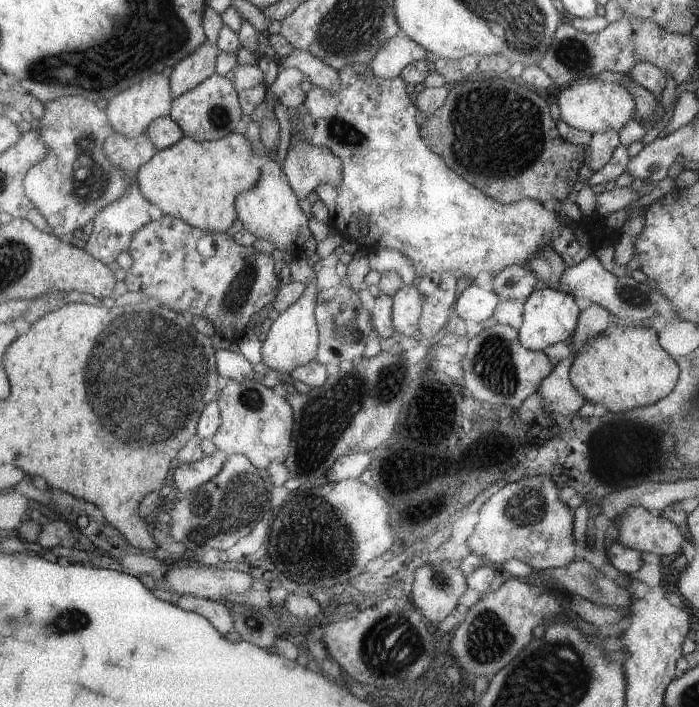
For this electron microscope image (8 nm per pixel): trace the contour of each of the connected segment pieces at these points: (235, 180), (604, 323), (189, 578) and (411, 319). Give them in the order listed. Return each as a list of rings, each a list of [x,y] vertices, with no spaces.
[[[230,133],[218,140],[195,141],[183,136],[177,143],[163,149],[157,149],[156,155],[137,168],[137,188],[150,204],[154,204],[162,214],[183,220],[189,226],[204,232],[228,232],[236,218],[235,201],[237,194],[253,188],[259,178],[259,168],[251,164],[251,146],[249,140],[241,134]]]
[[[586,303],[583,306],[577,330],[574,331],[571,339],[575,355],[589,338],[595,338],[607,328],[610,319],[612,319],[610,313],[597,304]]]
[[[209,565],[181,566],[169,569],[165,582],[180,595],[192,595],[205,599],[228,594],[245,594],[254,579],[239,570],[219,570]]]
[[[401,282],[392,297],[392,322],[395,333],[417,336],[421,309],[421,294],[417,285]]]

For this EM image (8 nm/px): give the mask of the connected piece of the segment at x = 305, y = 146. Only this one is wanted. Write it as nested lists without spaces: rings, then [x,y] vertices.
[[[301,134],[290,138],[290,144],[281,164],[288,184],[296,197],[304,200],[321,183],[341,184],[341,162],[327,148],[303,142]]]

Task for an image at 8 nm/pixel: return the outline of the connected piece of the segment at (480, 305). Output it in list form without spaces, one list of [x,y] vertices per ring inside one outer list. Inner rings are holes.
[[[473,282],[456,296],[454,309],[459,319],[481,323],[492,316],[498,302],[499,298],[493,290],[481,288]]]

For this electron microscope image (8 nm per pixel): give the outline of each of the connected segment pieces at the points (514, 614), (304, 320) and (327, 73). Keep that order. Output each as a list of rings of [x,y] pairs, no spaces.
[[[511,577],[494,592],[485,594],[459,618],[461,622],[457,623],[449,646],[455,652],[461,670],[465,670],[469,676],[489,678],[517,656],[517,652],[531,640],[531,630],[543,618],[559,612],[559,602],[545,587],[523,584],[517,578]]]
[[[315,280],[305,284],[303,294],[273,320],[265,341],[261,343],[261,370],[271,369],[289,373],[295,366],[301,366],[301,364],[307,364],[307,362],[314,360],[318,344],[316,324],[316,296],[318,292],[319,290],[315,288]]]
[[[291,48],[291,54],[280,58],[276,65],[278,72],[285,70],[285,68],[297,68],[307,81],[310,81],[314,86],[323,88],[323,90],[329,90],[329,92],[339,90],[337,71],[305,50]]]

